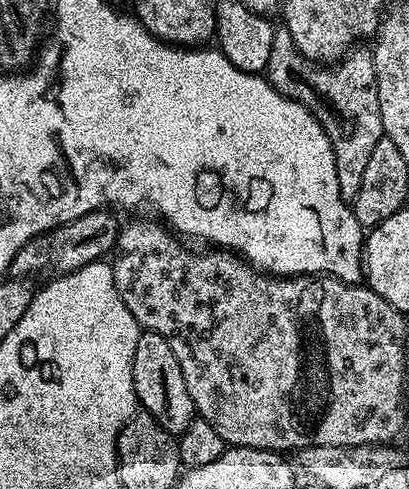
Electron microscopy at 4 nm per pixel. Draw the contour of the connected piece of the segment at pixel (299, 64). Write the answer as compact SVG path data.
M278 29L272 37L272 53L264 72L264 78L285 99L304 105L304 109L308 109L324 129L336 157L340 193L347 201L353 201L356 193L360 193L360 181L364 177L364 168L368 166L368 157L372 157L376 141L384 137L373 57L369 50L358 50L362 49L351 50L333 65L319 65L305 59L296 49L290 34Z

